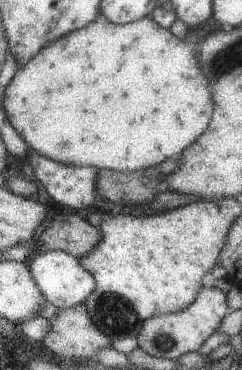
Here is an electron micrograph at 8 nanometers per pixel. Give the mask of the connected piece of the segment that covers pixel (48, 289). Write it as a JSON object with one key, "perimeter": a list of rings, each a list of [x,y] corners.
{"perimeter":[[[36,249],[28,262],[33,277],[43,290],[44,296],[60,310],[86,303],[88,297],[96,290],[95,275],[82,266],[81,259],[66,251],[56,250],[44,253]]]}

